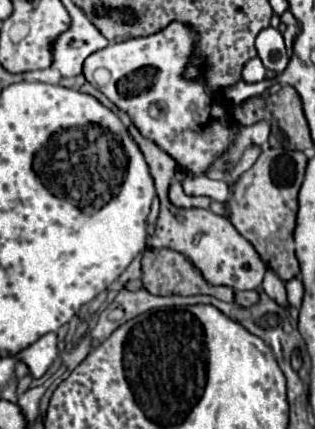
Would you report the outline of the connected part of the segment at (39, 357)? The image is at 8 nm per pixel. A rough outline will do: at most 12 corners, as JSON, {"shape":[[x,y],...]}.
{"shape":[[56,333],[20,351],[16,361],[40,379],[56,361]]}

